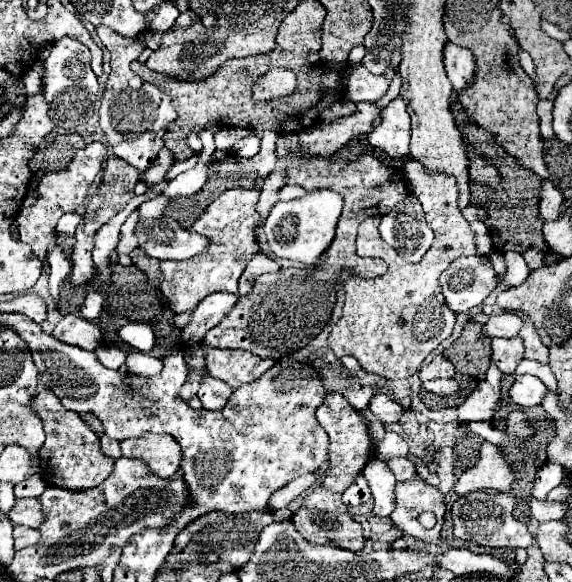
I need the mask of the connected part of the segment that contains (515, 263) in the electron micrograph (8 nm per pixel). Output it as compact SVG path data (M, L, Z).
M509 252L509 254L505 254L505 262L507 262L507 274L505 274L503 282L511 284L511 286L523 284L529 276L529 268L527 268L523 256Z

